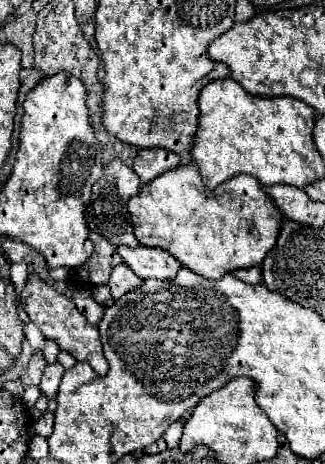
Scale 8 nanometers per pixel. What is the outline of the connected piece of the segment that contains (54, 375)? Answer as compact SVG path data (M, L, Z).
M59 361L51 363L45 367L45 373L43 373L43 379L39 383L39 389L43 395L47 395L49 399L53 399L57 395L57 389L59 389L59 383L61 383L61 377L63 377L65 369Z

